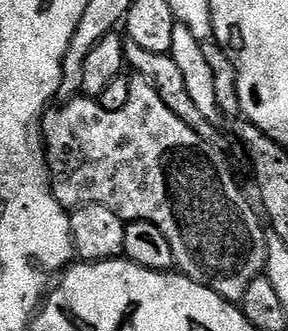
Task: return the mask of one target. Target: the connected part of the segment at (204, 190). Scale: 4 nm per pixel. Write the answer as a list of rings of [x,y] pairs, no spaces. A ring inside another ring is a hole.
[[[138,78],[131,80],[129,102],[125,102],[125,107],[122,110],[113,110],[112,112],[105,110],[99,105],[98,99],[88,98],[82,94],[63,103],[67,104],[61,105],[60,108],[52,107],[50,110],[44,111],[41,117],[41,144],[45,149],[45,165],[51,193],[55,195],[60,206],[74,210],[86,204],[96,204],[113,210],[113,214],[120,216],[124,222],[133,220],[153,222],[153,226],[158,226],[161,229],[161,234],[165,234],[169,246],[173,246],[175,268],[182,275],[188,276],[193,282],[197,282],[209,290],[213,290],[221,298],[232,302],[242,301],[245,290],[249,290],[249,282],[264,275],[267,267],[267,232],[260,213],[258,211],[255,213],[251,209],[250,202],[243,197],[243,192],[239,189],[234,174],[223,165],[223,160],[217,153],[211,152],[212,145],[195,133],[188,124],[181,122],[181,118],[177,118],[177,114],[173,114],[173,110],[169,110],[169,106],[165,106],[165,102],[161,102],[161,94],[157,94],[157,90],[153,90],[153,86],[149,82]]]

